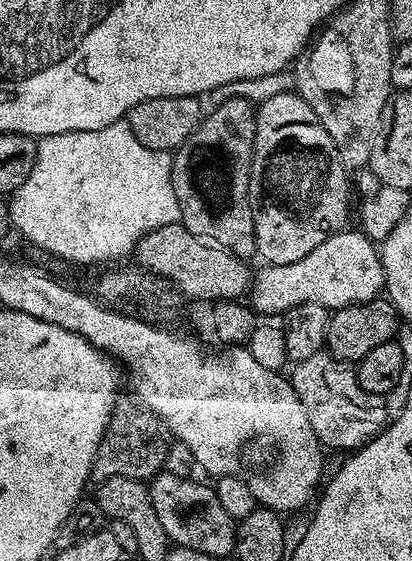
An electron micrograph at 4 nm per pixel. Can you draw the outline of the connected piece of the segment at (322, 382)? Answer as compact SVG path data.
M320 351L309 355L309 359L298 362L292 369L295 370L289 373L289 380L293 391L297 395L297 399L301 399L301 407L305 407L305 415L309 415L309 423L317 435L319 444L328 450L347 449L346 451L354 451L366 445L378 433L387 428L389 414L386 400L381 397L375 397L362 389L357 383L355 369L348 362L338 361L330 353Z

